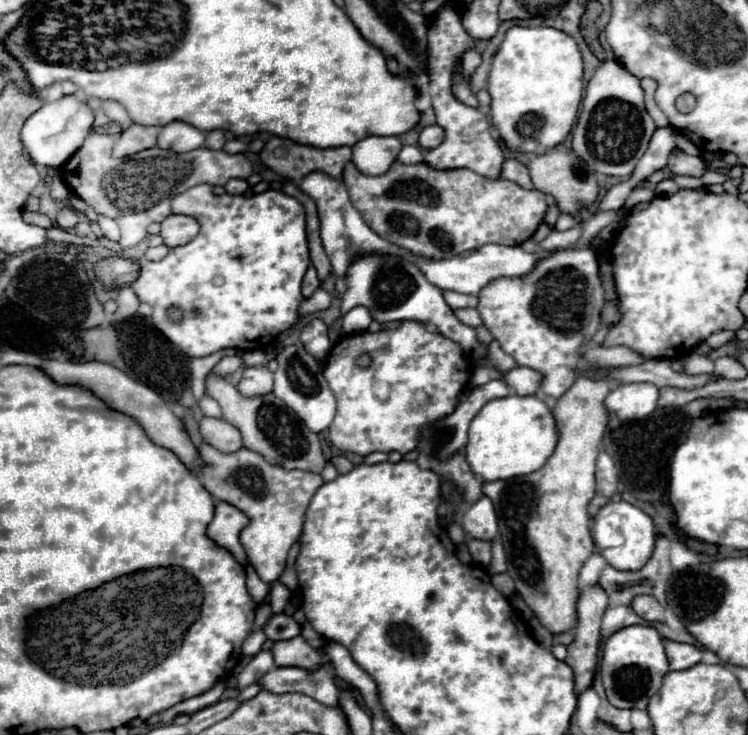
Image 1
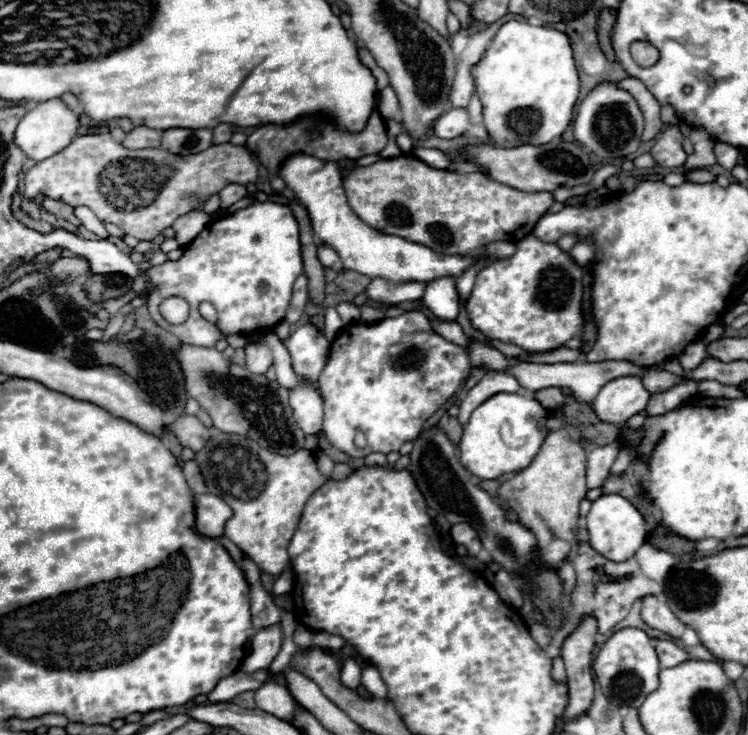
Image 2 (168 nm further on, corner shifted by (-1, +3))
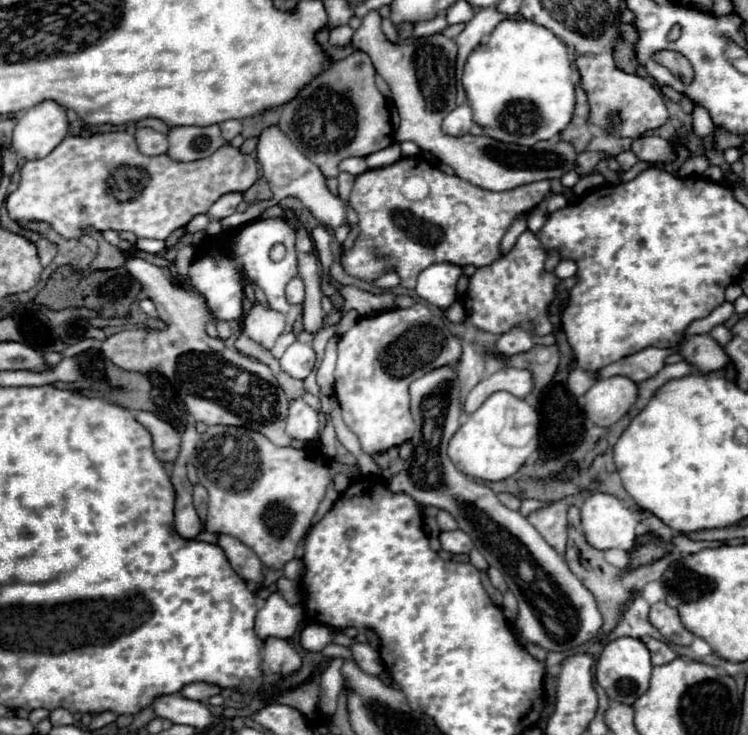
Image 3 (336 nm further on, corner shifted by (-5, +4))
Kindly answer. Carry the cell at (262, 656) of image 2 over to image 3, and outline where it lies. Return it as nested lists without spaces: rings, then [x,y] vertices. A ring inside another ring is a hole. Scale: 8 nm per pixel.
[[[273,593],[267,601],[265,607],[257,613],[257,621],[255,621],[255,633],[259,639],[269,639],[269,637],[277,637],[277,639],[289,639],[295,629],[299,619],[303,617],[303,609],[301,605],[291,607],[281,593]]]

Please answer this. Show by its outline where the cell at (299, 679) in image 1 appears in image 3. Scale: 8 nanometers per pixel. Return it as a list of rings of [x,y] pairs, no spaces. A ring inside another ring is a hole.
[[[191,683],[181,689],[181,695],[193,701],[207,701],[211,695],[219,695],[221,687],[209,685],[209,683]]]

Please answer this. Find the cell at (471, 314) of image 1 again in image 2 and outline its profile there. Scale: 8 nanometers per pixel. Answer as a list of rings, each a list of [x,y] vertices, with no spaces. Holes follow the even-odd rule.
[[[443,276],[427,282],[421,302],[441,320],[455,320],[459,312],[459,294],[455,276]]]

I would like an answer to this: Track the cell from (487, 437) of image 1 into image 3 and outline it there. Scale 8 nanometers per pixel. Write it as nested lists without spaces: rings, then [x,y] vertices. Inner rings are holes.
[[[507,391],[493,393],[475,413],[467,417],[449,443],[449,457],[455,467],[475,479],[501,481],[521,469],[527,457],[539,447],[539,415],[525,401]]]

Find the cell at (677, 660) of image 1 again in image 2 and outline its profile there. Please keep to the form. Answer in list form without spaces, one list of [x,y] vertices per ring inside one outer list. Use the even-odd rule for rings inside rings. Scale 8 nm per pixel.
[[[653,640],[653,646],[659,656],[661,668],[677,666],[689,658],[689,654],[681,646],[677,646],[673,640]]]

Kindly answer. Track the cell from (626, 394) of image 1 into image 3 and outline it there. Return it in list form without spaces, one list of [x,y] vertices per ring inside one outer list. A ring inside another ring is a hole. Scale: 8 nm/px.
[[[621,375],[597,379],[585,393],[585,409],[597,425],[609,427],[629,413],[631,405],[637,401],[637,395],[637,383],[631,379],[625,379]]]

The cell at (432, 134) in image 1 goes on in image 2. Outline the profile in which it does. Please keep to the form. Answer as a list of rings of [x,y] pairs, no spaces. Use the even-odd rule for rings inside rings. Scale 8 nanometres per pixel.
[[[453,108],[445,112],[433,126],[435,136],[439,138],[457,138],[465,134],[469,128],[469,116],[465,108]]]

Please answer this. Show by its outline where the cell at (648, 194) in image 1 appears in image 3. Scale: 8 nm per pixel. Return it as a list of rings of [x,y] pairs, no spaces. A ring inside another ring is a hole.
[[[641,137],[637,141],[633,141],[633,153],[643,159],[649,167],[657,165],[657,163],[669,163],[673,161],[675,155],[675,147],[663,139],[663,137]]]

